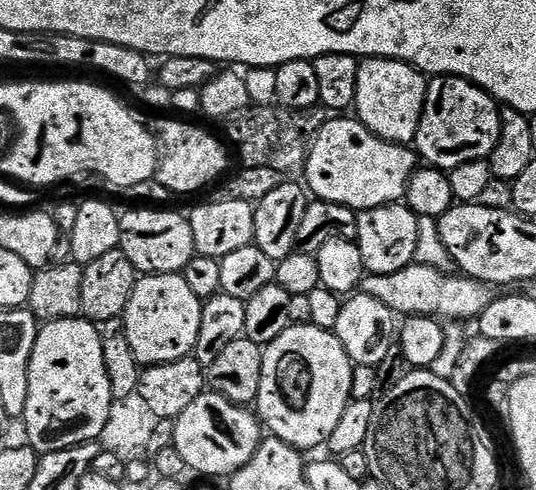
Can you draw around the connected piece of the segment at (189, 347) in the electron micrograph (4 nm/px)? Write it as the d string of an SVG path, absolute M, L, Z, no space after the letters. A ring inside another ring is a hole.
M184 274L138 278L123 316L127 341L131 341L138 363L152 365L190 358L199 341L202 302L187 285Z

